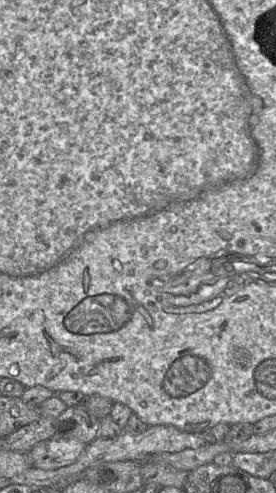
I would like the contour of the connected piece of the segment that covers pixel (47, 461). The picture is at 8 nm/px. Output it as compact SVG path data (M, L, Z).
M50 439L34 445L27 455L31 467L55 470L75 463L85 448L78 439Z

